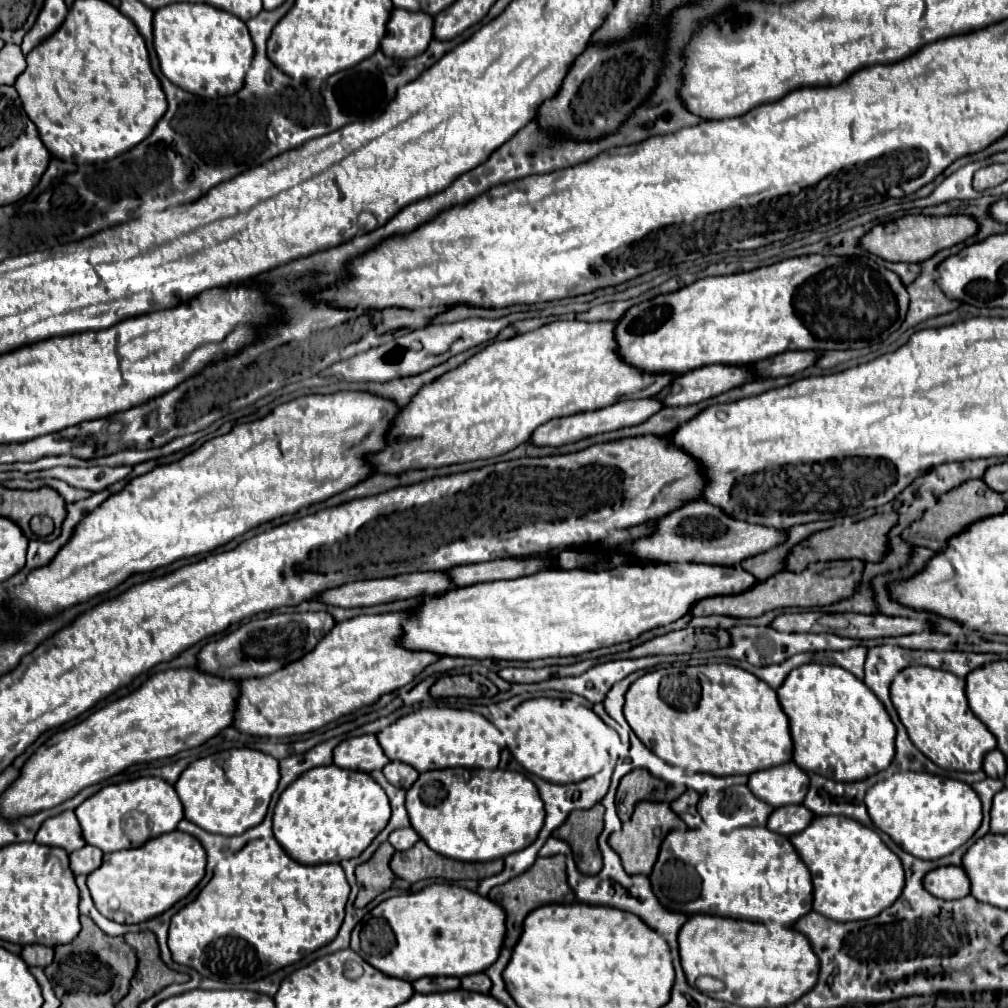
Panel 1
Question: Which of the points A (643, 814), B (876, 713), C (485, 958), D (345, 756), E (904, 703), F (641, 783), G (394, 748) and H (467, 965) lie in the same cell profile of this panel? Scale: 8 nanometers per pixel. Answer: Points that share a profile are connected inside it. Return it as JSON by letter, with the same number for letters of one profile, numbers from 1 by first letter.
{"A":1,"B":2,"C":3,"D":4,"E":5,"F":6,"G":7,"H":3}

